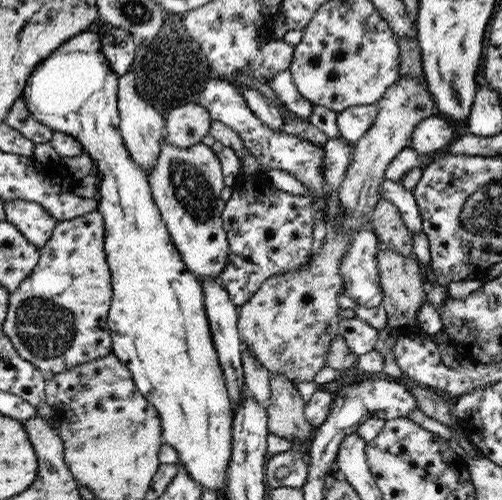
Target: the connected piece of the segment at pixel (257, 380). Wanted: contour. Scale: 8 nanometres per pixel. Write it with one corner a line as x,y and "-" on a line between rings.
244,350
243,363
244,374
247,377
245,390
248,391
248,395
252,393
260,403
269,402
271,393
269,377
271,372
260,364
260,361
250,350

